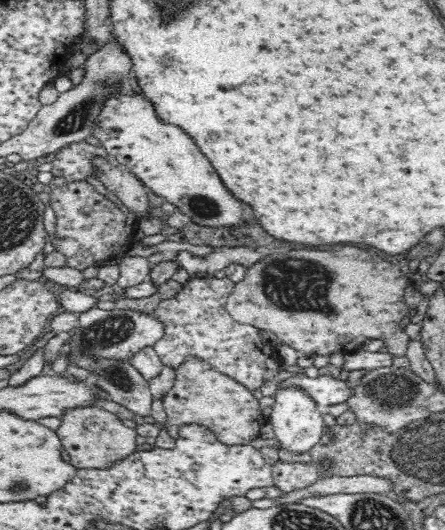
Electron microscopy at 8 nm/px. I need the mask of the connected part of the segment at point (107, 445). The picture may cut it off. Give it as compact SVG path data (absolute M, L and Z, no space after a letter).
M95 404L65 408L59 419L61 424L55 432L61 442L62 450L69 455L69 463L76 469L111 466L115 460L127 458L135 450L136 430L125 426L116 414Z

